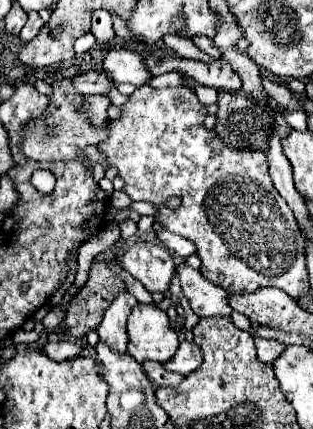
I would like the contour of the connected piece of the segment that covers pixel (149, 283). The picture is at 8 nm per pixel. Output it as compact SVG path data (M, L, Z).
M135 243L119 257L119 261L147 291L165 293L169 289L175 263L165 247L157 243Z

